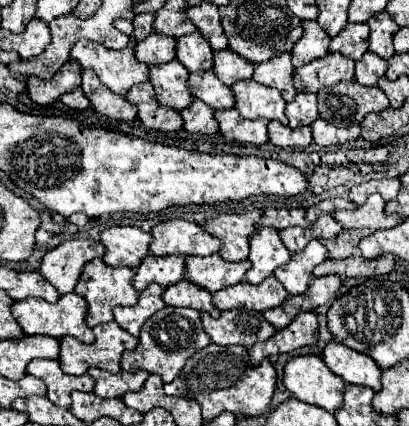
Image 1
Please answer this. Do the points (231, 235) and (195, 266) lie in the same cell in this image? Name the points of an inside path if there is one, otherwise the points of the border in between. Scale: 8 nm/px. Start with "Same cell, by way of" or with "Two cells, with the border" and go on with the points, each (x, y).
Two cells, with the border (218, 253), (218, 255), (220, 255), (220, 257), (222, 259), (225, 259), (226, 261), (238, 262), (248, 260)

